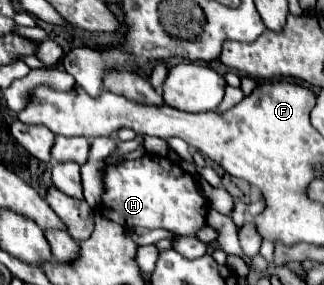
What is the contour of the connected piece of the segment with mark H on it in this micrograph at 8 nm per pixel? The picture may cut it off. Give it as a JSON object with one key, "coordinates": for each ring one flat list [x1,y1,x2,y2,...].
{"coordinates":[[145,154,143,158,137,158,137,160,123,160,119,164,111,164,105,170,103,182,105,182,105,192,103,192,101,212,125,228,135,228,135,226,165,228,175,234,195,236,205,226,205,216,207,216,207,206,209,206,207,198,197,188,195,178,189,172,185,172,177,162,171,162,169,158]]}

